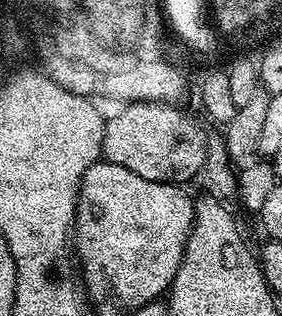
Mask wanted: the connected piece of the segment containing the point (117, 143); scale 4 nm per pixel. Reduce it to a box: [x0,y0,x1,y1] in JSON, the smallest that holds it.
[102,102,208,185]

